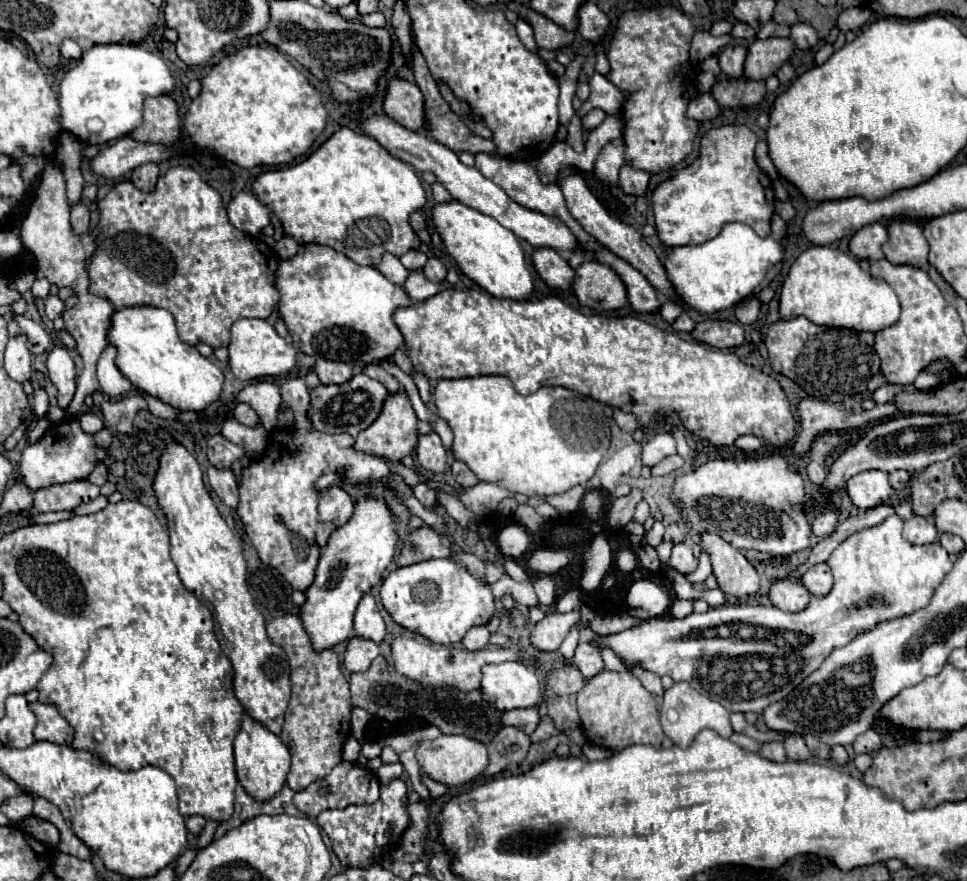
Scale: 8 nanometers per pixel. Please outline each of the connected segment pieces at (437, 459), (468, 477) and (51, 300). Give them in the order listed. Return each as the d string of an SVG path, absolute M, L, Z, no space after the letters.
M434 431L418 437L416 457L418 457L420 465L432 473L442 473L448 469L448 453L444 451L442 441Z
M458 459L452 461L450 471L452 471L452 475L454 475L454 479L456 479L456 483L458 483L460 487L472 487L472 485L478 483L476 475L474 475L462 461L458 461Z
M48 295L46 297L46 317L54 321L62 313L64 313L64 301L58 301L56 295Z

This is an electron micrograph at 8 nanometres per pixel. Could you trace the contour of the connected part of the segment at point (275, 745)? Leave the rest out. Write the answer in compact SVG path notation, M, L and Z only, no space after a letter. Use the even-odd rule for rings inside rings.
M244 711L244 715L242 715L242 725L234 739L234 757L236 757L236 775L242 783L242 787L252 797L264 801L264 799L272 797L274 793L278 793L282 789L282 785L286 783L286 775L288 775L288 767L290 767L288 747L266 725L252 719L248 715L248 711Z

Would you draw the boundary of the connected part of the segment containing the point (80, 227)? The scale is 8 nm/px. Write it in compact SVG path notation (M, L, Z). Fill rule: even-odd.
M78 203L72 213L70 213L70 225L72 225L72 231L76 235L82 235L84 231L88 231L88 221L90 221L90 211L86 205Z

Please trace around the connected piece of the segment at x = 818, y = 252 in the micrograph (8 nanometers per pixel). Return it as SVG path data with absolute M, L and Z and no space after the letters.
M808 247L796 257L780 289L780 317L794 319L798 315L804 315L816 325L876 333L880 327L896 323L900 303L892 287L862 271L850 253L832 247Z

